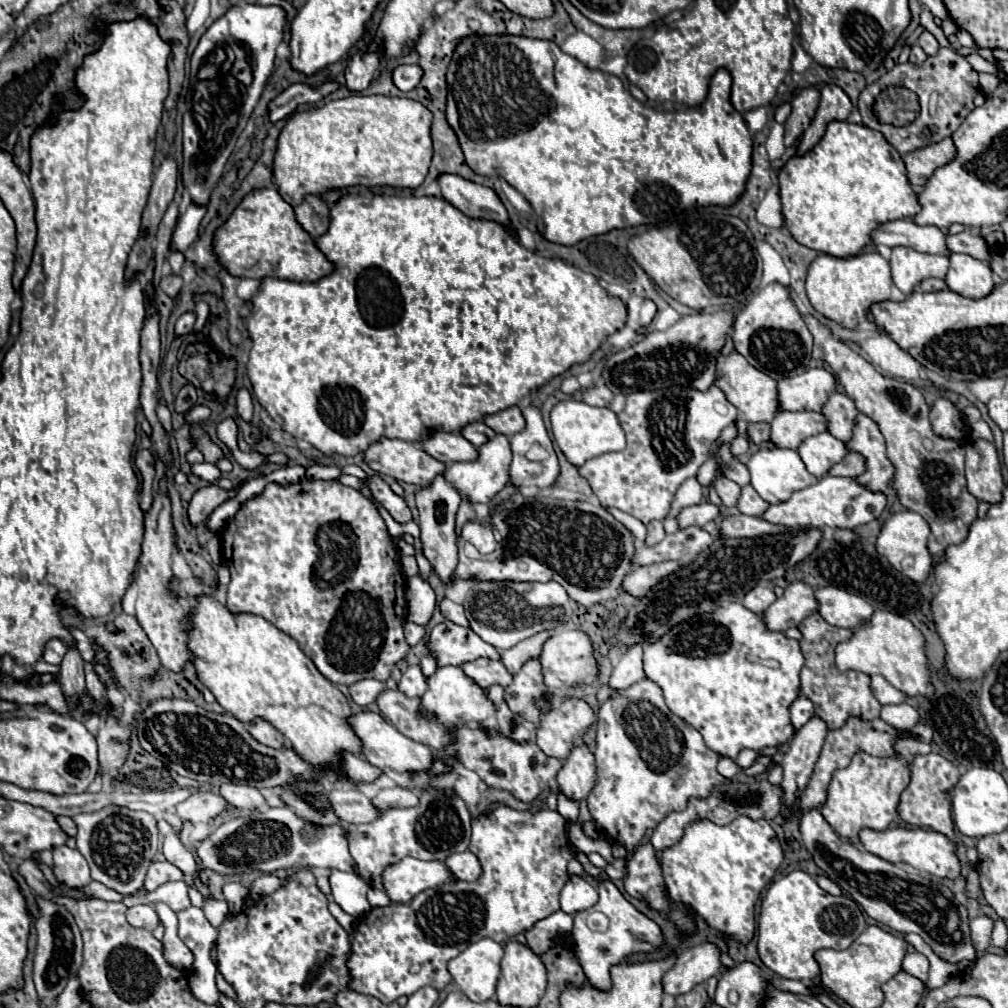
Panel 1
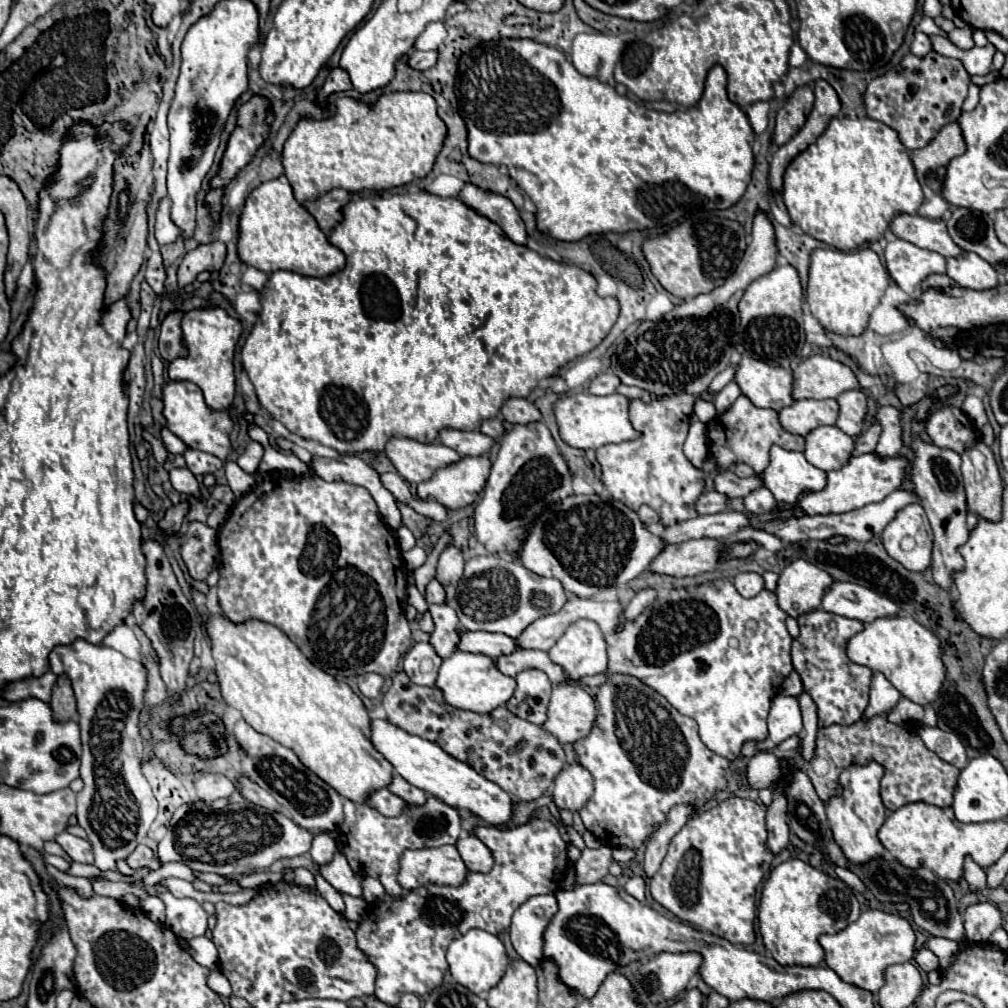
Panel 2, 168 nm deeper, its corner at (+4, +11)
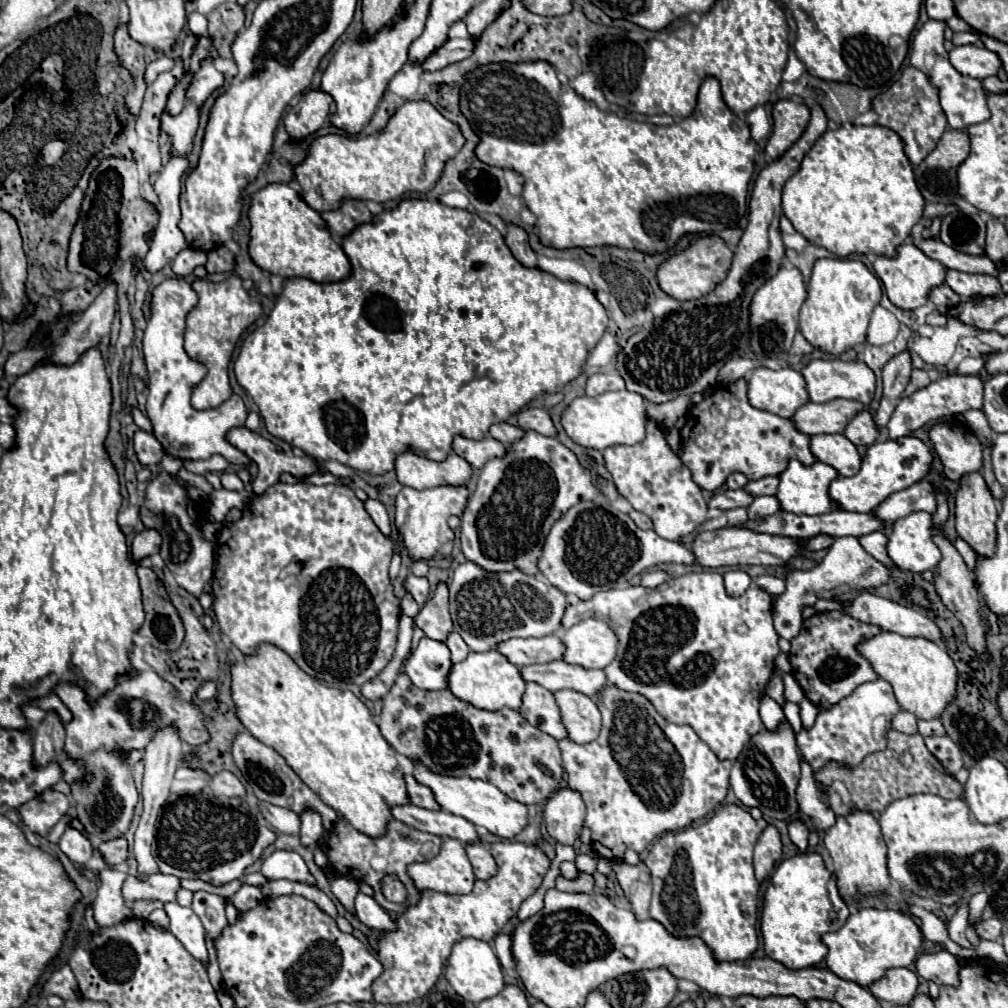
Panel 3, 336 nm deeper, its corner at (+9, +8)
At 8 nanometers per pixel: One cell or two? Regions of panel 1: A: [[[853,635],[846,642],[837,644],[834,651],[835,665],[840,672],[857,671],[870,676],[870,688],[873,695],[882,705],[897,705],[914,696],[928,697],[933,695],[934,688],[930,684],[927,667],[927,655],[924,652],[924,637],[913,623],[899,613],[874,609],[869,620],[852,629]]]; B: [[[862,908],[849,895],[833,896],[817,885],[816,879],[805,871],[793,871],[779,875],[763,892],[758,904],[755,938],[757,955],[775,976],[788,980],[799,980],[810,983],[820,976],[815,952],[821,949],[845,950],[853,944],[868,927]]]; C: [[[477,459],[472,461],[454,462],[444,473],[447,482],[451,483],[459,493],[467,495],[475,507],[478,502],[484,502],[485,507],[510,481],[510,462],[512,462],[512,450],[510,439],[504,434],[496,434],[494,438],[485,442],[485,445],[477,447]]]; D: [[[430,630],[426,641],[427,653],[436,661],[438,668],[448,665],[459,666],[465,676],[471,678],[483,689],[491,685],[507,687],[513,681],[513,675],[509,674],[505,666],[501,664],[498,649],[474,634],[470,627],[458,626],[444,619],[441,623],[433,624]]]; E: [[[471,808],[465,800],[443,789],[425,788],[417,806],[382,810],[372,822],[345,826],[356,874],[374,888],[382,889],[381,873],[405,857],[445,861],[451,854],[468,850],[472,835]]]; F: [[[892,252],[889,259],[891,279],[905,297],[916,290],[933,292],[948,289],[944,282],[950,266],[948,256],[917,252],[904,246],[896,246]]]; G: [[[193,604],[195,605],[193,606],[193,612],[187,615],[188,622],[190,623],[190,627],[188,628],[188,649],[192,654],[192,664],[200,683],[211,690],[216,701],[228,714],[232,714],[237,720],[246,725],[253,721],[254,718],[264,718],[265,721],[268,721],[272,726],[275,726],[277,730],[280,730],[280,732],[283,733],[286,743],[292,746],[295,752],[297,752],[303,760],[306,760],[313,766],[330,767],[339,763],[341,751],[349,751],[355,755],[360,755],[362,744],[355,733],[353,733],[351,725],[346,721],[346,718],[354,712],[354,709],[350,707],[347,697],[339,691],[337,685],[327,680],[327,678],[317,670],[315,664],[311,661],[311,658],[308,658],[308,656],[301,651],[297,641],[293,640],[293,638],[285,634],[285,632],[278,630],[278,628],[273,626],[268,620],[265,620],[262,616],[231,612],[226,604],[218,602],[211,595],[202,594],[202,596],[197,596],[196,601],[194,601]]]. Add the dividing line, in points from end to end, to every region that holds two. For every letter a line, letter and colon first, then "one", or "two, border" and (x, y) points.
A: two, border (870, 677), (874, 674), (881, 674), (900, 689), (907, 698)
B: one
C: one
D: two, border (499, 660), (481, 656), (465, 661), (460, 667)
E: one
F: two, border (943, 279), (934, 276), (925, 277), (917, 285), (917, 289)
G: one

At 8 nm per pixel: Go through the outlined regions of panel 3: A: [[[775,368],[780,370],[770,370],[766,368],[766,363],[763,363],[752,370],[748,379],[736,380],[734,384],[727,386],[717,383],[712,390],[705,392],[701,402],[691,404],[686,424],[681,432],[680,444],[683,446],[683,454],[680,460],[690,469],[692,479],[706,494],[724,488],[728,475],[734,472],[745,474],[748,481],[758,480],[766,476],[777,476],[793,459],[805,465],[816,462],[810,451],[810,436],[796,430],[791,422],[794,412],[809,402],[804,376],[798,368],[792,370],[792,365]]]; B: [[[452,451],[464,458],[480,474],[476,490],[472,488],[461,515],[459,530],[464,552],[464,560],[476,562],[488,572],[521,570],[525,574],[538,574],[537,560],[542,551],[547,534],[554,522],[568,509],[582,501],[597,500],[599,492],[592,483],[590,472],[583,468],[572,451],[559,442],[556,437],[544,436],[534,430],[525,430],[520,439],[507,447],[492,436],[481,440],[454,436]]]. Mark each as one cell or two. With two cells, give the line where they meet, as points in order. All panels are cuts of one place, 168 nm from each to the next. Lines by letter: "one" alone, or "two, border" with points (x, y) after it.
A: two, border (746, 379), (746, 397), (754, 407), (771, 411), (790, 419)
B: two, border (506, 447), (502, 454), (492, 457), (477, 471)

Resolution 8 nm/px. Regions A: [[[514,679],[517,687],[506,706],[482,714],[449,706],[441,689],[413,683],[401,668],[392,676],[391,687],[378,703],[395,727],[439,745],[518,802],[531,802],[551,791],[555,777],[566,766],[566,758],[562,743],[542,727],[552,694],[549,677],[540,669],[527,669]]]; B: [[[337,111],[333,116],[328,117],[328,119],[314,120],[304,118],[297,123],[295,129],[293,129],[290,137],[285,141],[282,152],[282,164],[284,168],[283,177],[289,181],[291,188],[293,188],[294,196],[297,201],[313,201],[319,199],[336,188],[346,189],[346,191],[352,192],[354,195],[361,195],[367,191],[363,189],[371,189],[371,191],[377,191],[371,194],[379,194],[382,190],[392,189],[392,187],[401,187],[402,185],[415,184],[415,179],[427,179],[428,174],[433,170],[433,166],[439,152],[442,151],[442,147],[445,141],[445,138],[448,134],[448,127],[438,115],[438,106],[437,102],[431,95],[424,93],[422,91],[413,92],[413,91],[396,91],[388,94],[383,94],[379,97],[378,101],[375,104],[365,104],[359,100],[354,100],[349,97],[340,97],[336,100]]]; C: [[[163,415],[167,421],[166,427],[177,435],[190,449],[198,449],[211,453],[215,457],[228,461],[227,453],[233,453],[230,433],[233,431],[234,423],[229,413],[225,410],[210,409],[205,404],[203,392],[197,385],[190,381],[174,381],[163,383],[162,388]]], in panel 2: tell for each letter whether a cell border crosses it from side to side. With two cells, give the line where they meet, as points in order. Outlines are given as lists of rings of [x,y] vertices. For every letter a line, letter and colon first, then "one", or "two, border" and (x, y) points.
A: two, border (505, 706), (519, 717), (541, 726)
B: one
C: one

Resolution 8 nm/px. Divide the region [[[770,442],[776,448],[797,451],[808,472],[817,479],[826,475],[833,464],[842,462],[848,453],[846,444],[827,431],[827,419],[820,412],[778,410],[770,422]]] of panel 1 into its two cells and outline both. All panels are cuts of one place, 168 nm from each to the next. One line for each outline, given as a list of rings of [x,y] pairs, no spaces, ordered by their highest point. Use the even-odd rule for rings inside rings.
[[[778,410],[770,422],[770,442],[776,448],[799,449],[806,438],[827,431],[827,419],[820,412]]]
[[[824,431],[806,438],[799,445],[797,453],[799,453],[808,472],[820,479],[826,475],[833,464],[842,462],[848,450],[846,444],[841,442],[841,440],[837,440],[829,431]]]

